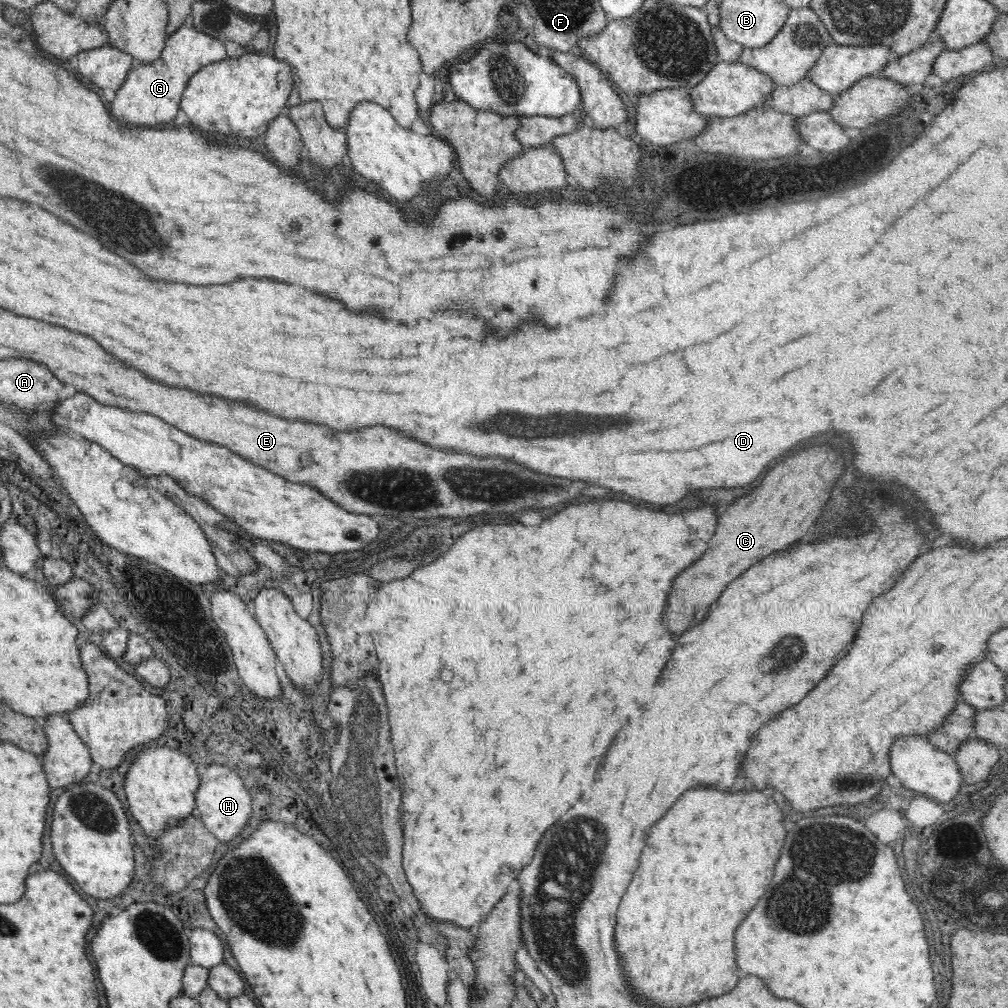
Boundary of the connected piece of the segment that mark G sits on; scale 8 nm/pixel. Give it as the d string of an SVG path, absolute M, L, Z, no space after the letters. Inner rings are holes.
M188 21L167 37L164 50L158 60L151 65L135 63L109 106L110 114L122 125L143 128L174 126L178 110L181 109L181 96L188 81L201 68L219 63L226 58L226 47L222 41L196 31L191 21Z

